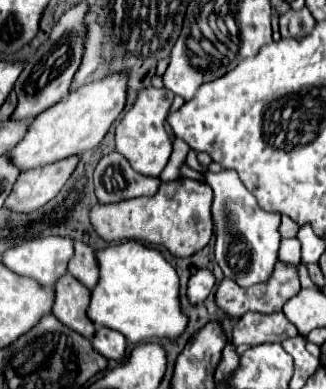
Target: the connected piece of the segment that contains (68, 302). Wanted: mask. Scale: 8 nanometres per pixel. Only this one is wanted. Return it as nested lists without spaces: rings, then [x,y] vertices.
[[[65,274],[59,278],[59,284],[55,284],[53,290],[55,290],[55,304],[51,308],[53,316],[61,320],[65,326],[71,326],[75,332],[91,340],[95,334],[95,326],[87,318],[89,288],[79,284],[79,280],[75,280],[71,274]]]

